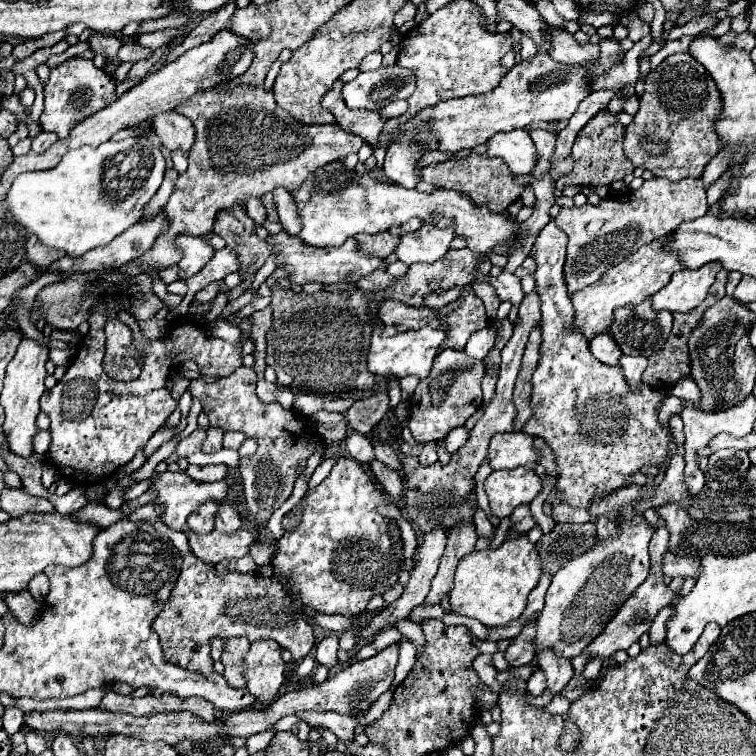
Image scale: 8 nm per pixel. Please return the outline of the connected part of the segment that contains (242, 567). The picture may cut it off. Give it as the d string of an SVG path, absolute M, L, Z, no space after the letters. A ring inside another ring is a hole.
M248 554L247 556L244 556L243 558L237 559L237 560L231 560L227 562L224 565L219 563L215 565L215 569L218 574L225 574L226 572L231 571L238 571L243 574L245 573L253 573L256 572L258 567L255 564L253 558Z

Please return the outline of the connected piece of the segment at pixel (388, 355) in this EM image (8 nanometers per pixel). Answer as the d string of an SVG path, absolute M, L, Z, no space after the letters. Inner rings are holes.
M383 326L375 328L371 334L371 346L367 354L367 366L375 376L417 376L425 378L429 376L431 364L437 356L437 348L443 344L445 332L443 330L433 330L431 326L425 326L417 332L407 330L407 332L397 332L395 326Z

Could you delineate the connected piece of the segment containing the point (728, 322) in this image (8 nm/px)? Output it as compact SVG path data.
M725 296L719 302L715 302L707 312L703 314L703 320L693 330L689 338L689 356L691 356L691 368L693 368L693 380L697 382L703 398L701 408L705 412L719 412L727 410L735 402L735 382L733 382L733 350L735 344L745 334L747 326L753 322L753 316L749 308L741 302L737 302L733 296Z

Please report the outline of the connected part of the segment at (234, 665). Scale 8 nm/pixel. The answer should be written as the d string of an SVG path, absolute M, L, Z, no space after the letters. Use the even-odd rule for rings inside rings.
M237 636L237 638L227 638L225 640L221 662L225 666L223 678L227 680L229 686L235 686L235 688L245 686L245 676L243 676L245 650L249 650L249 640L245 636Z

